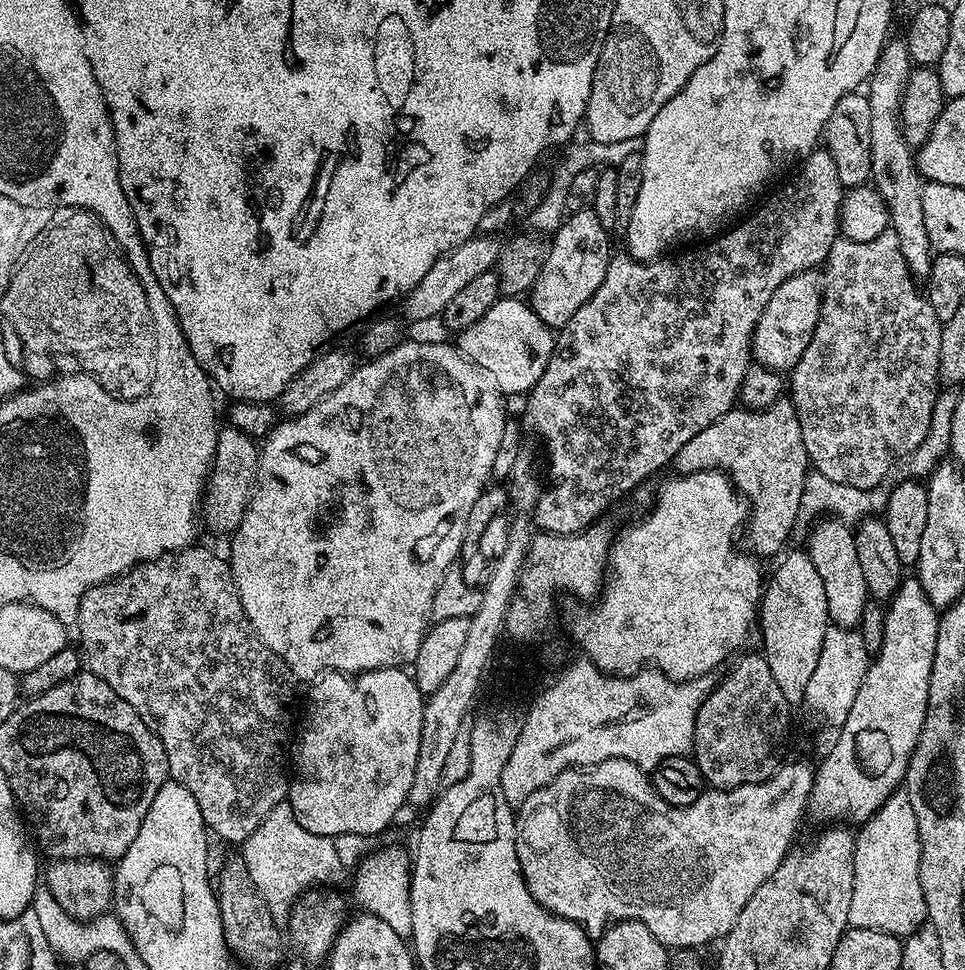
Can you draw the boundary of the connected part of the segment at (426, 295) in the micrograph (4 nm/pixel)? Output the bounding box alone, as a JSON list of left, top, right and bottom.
[403,234,502,321]

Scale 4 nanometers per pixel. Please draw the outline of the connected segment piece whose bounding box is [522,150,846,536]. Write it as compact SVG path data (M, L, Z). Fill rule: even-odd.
M813 150L799 165L800 176L796 176L753 220L740 224L736 229L725 231L715 238L709 239L704 252L684 252L681 256L665 254L658 260L635 260L632 256L613 255L606 266L606 278L602 278L602 286L594 290L594 294L582 306L578 306L574 318L559 329L556 336L556 348L552 351L550 362L546 362L546 370L542 370L542 378L527 393L522 420L544 439L544 448L548 451L548 476L546 472L546 487L540 493L540 499L535 501L536 520L539 527L554 536L575 536L585 528L593 527L596 520L615 500L623 498L627 492L632 492L647 476L655 474L659 468L664 468L675 461L678 450L694 438L694 434L702 434L706 426L718 422L732 411L740 395L742 378L753 363L752 335L758 326L758 318L762 318L762 310L766 310L766 302L774 298L774 290L799 272L810 272L819 269L830 254L830 246L841 235L840 207L846 191L844 184L838 178L838 166L834 166L834 158L827 150Z

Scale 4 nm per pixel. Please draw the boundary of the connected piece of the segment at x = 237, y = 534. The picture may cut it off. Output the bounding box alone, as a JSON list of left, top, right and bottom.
[231,339,506,682]

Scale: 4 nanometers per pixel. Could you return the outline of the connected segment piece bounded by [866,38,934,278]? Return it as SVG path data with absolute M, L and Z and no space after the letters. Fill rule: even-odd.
M892 38L885 43L876 69L867 81L866 95L870 102L870 184L878 194L882 194L882 202L886 202L890 231L898 238L898 246L902 246L906 266L913 276L927 278L932 269L934 249L930 238L926 238L926 222L922 218L925 181L916 169L914 150L900 126L900 103L904 100L904 91L908 89L908 76L913 67L908 57L907 43L903 39Z

